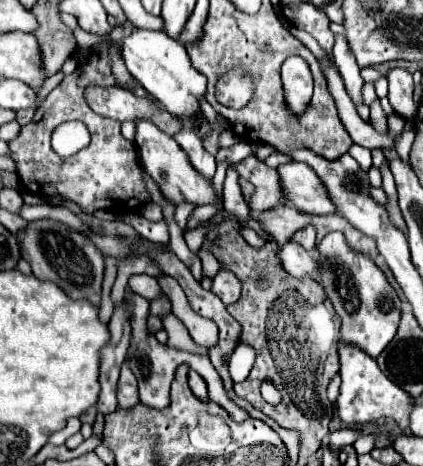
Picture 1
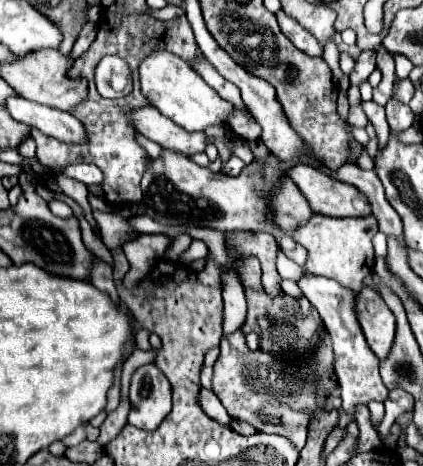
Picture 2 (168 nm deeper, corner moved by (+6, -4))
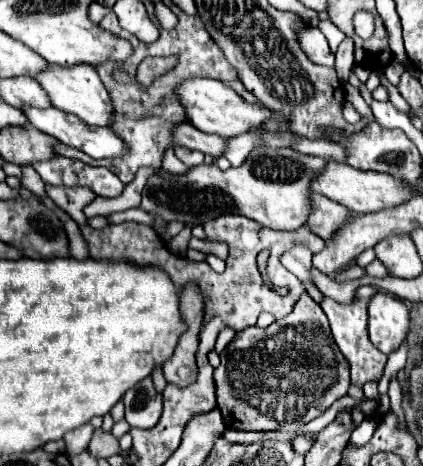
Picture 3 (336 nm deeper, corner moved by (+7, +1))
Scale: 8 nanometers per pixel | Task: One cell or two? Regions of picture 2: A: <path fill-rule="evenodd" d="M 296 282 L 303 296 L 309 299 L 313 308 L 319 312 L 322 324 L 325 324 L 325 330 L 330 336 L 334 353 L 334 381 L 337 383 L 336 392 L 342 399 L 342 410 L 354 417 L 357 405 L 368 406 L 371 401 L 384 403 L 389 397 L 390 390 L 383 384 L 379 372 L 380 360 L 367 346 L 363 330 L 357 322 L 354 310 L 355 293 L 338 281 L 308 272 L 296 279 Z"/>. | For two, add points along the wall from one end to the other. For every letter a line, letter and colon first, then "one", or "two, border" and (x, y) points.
A: one

